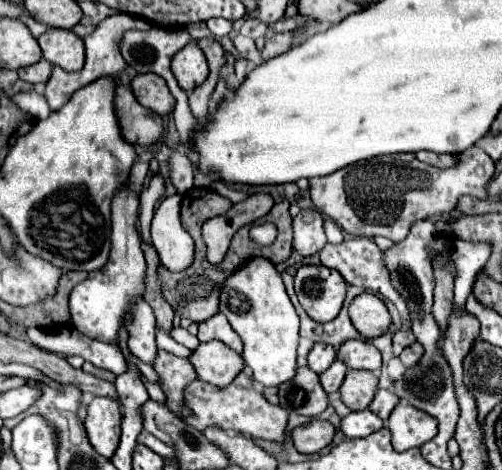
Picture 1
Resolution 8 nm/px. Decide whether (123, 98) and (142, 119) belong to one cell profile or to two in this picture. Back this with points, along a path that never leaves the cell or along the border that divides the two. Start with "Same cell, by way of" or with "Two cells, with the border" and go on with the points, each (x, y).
Same cell, by way of (127, 114)

